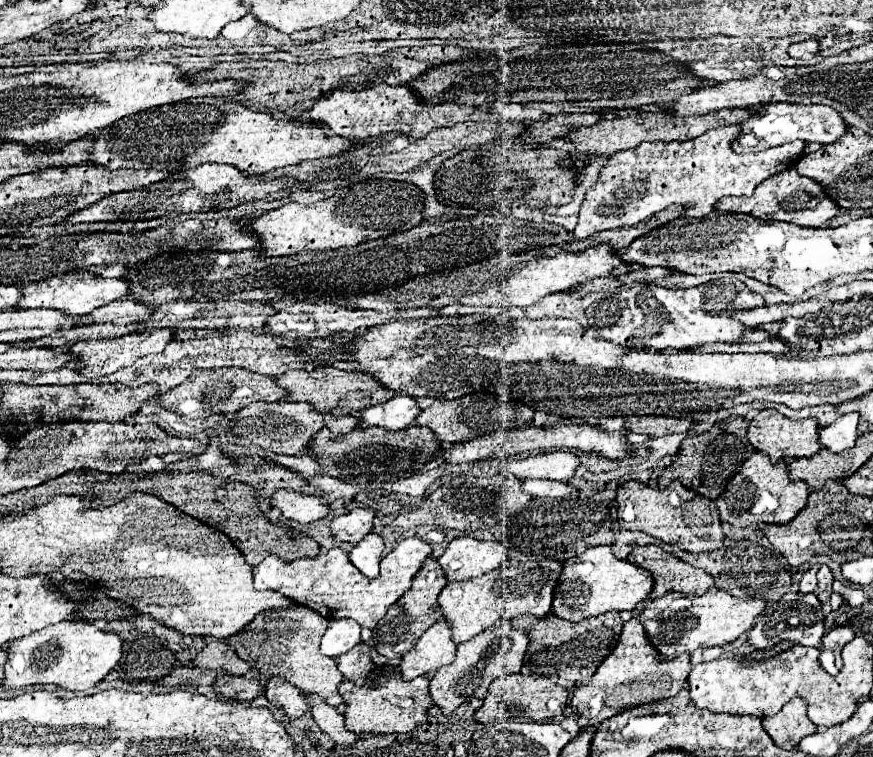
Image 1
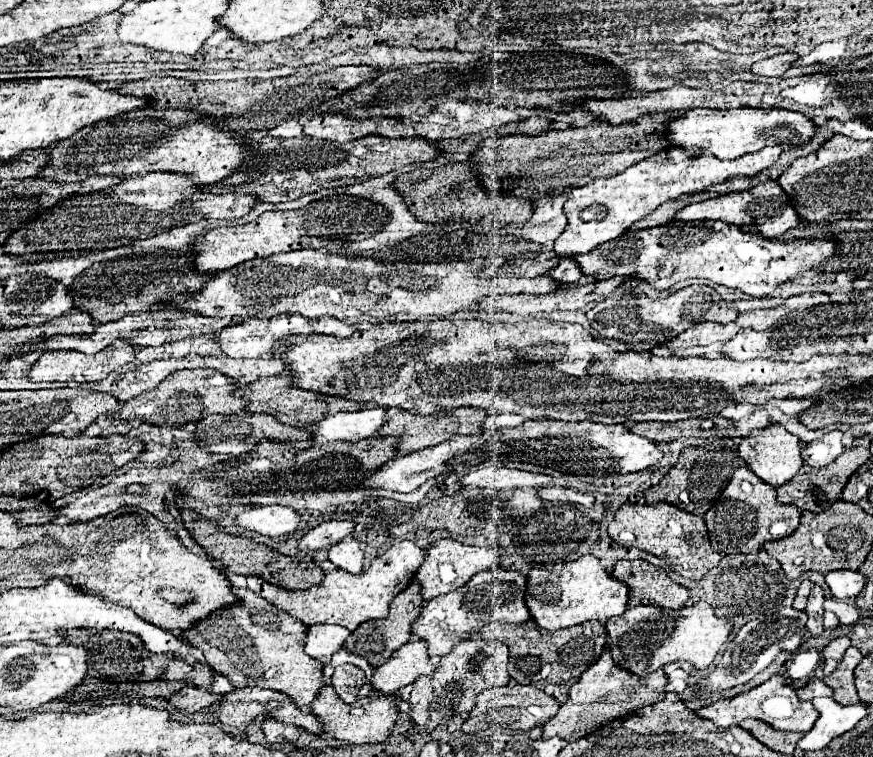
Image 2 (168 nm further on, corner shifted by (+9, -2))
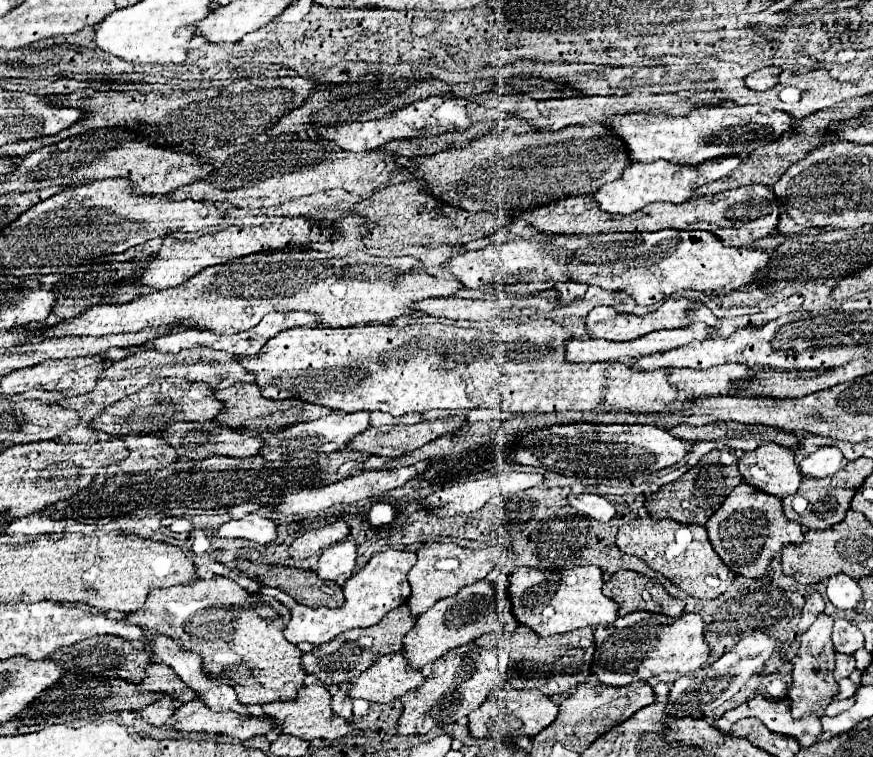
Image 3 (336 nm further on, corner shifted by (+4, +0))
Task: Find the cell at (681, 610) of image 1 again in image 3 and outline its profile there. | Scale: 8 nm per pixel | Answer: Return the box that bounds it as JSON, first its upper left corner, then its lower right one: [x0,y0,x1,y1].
[592,611,710,685]

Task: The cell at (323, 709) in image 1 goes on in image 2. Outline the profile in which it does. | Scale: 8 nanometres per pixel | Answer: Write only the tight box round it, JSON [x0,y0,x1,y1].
[213,687,321,733]

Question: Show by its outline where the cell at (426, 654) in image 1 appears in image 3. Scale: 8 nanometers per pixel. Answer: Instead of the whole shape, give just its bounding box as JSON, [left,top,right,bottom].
[348,651,424,703]

